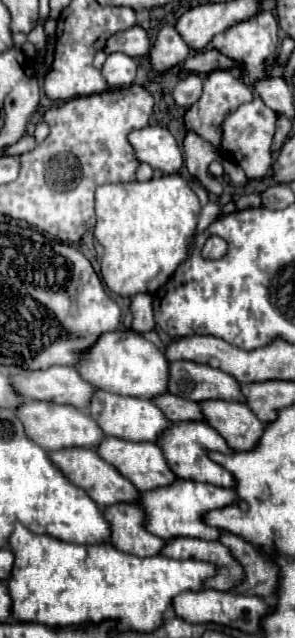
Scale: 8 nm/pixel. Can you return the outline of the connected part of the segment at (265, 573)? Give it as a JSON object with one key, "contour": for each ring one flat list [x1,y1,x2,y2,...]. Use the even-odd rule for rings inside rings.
{"contour":[[223,532,219,542,227,546,233,554,233,558,243,566,245,578,241,584,233,588,237,594,247,596,259,596,259,598,271,598,277,592,277,566,275,562,267,560,255,546,245,542,243,538]]}

